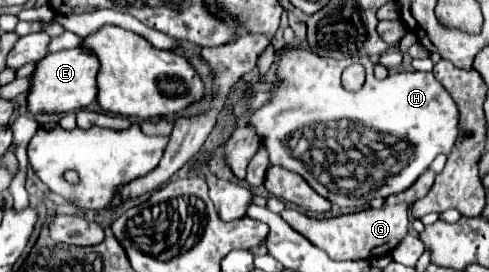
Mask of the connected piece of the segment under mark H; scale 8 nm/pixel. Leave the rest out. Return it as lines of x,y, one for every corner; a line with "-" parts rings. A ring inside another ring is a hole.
295,47
285,49
277,61
277,81
279,83
273,89
271,99
249,115
247,125
253,127
255,133
263,139
263,147
269,153
271,165
281,165
293,173
301,173
301,177
305,177
305,181
309,181
309,185
313,185
313,189
317,189
317,193
321,193
321,197
329,199
333,205
361,209
361,207
367,207
367,201
371,201
373,197
385,199
393,193
405,191
431,165
431,161
439,153
449,155
449,151
453,149
455,139
457,139
459,113
457,113
457,105
453,103
449,93
443,89
443,85
433,77
433,73
399,71
399,73
393,73
387,79
379,81
373,75
373,63
369,57
355,57
355,63
363,63
367,69
369,89
361,89
357,93
345,91
341,87
341,71
351,63
353,63
351,57
337,61
337,59
317,57
317,53
311,53
307,49
295,49
-
351,125
361,125
361,129
371,135
365,141
385,141
385,173
383,171
379,173
379,169
383,169
383,167
379,167
375,163
371,165
371,161
367,163
363,153
359,153
357,147
365,147
361,143
363,137
357,139
-
385,133
393,135
395,139
401,137
401,141
399,139
395,141
395,149
397,149
395,153
391,147
387,147
389,135
385,135

